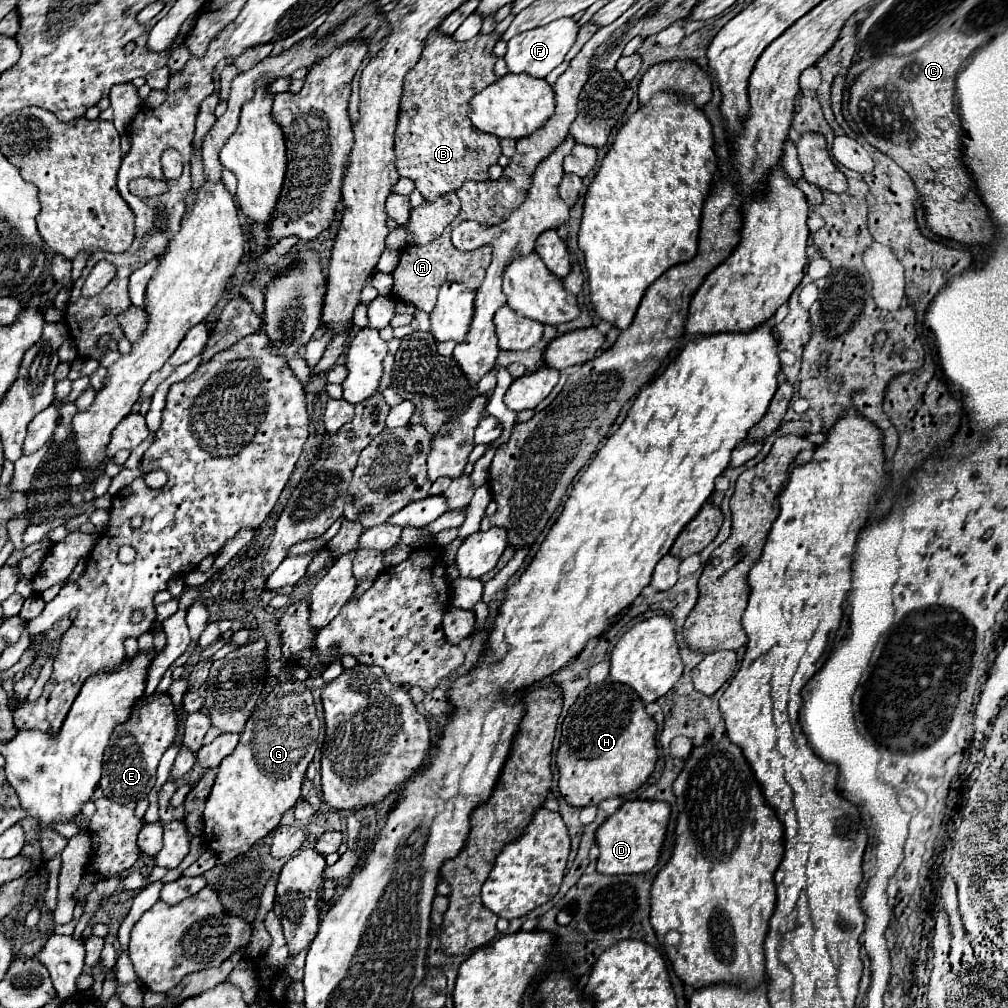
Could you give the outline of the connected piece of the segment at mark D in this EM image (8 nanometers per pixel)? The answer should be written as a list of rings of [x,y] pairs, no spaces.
[[[640,799],[624,801],[618,807],[618,811],[596,829],[596,845],[600,849],[598,873],[630,875],[650,871],[658,861],[668,817],[670,805],[664,801],[640,801]]]

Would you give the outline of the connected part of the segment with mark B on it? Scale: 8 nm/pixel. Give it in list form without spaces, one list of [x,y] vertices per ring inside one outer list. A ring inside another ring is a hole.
[[[434,29],[424,43],[424,53],[420,55],[420,61],[408,71],[408,77],[404,77],[404,95],[400,99],[400,117],[394,137],[396,171],[400,173],[400,177],[408,177],[414,183],[414,189],[422,193],[424,201],[436,201],[440,195],[456,191],[468,179],[486,181],[488,167],[494,165],[502,155],[500,139],[492,137],[490,133],[480,133],[468,119],[468,103],[472,95],[496,81],[496,55],[492,53],[492,47],[498,39],[500,37],[496,33],[478,33],[470,41],[458,43],[450,35],[442,35],[438,29]]]

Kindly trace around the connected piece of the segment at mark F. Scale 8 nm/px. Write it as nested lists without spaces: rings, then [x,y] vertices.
[[[558,19],[544,27],[536,27],[536,29],[514,35],[508,41],[508,51],[504,55],[504,59],[508,63],[508,71],[510,73],[528,73],[528,75],[540,77],[540,79],[546,77],[554,67],[558,67],[564,61],[564,55],[576,41],[578,29],[580,27],[574,19]]]

